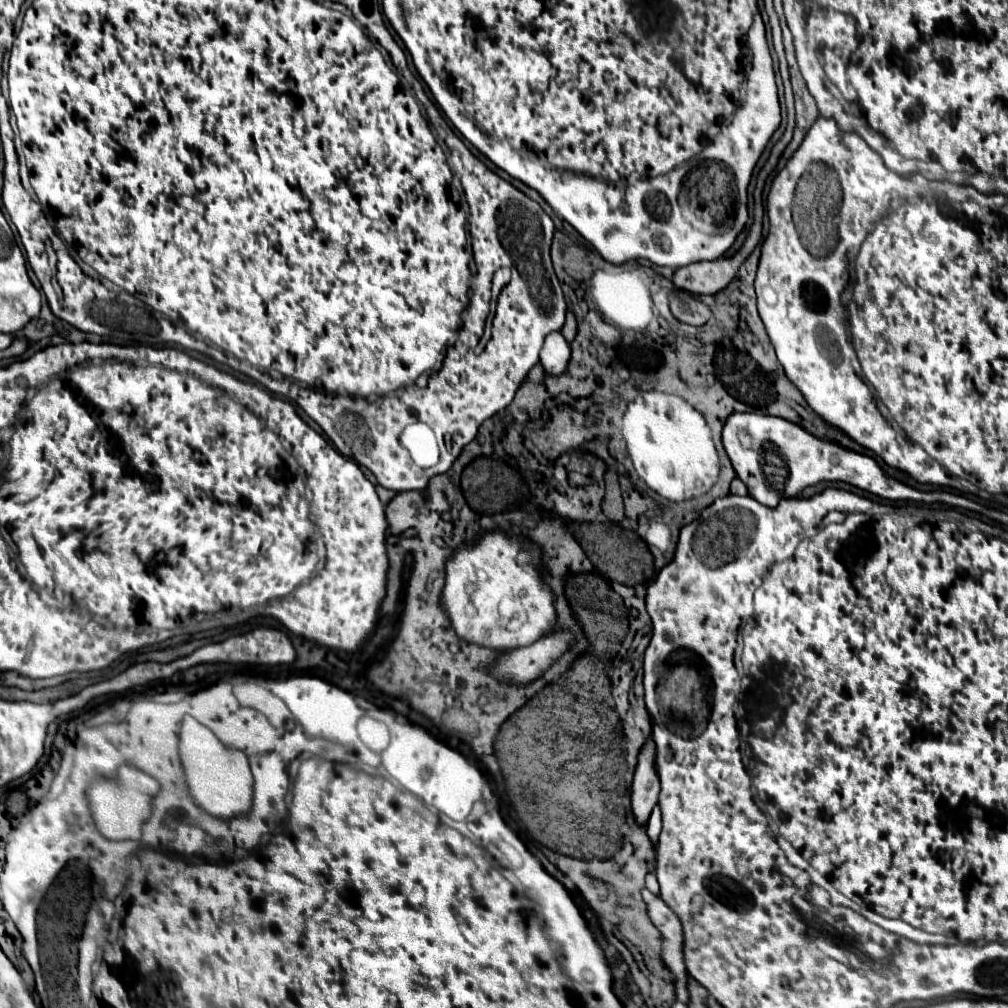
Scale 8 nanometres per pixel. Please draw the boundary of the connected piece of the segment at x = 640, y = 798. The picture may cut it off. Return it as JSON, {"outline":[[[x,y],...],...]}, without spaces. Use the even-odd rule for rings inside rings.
{"outline":[[[648,740],[640,750],[640,758],[638,758],[638,766],[634,772],[634,782],[632,782],[632,792],[630,792],[632,814],[638,826],[648,824],[652,808],[658,802],[660,780],[654,770],[654,756],[656,756],[654,742]]]}

